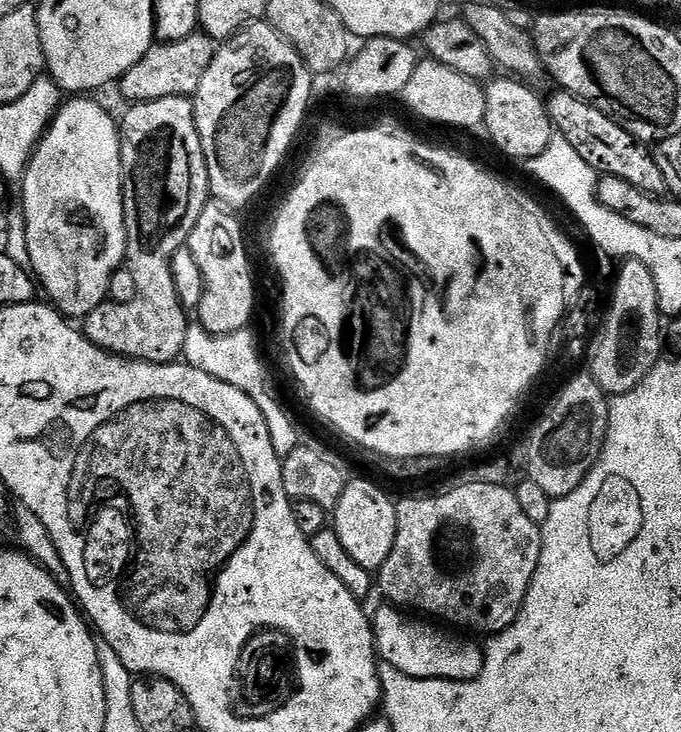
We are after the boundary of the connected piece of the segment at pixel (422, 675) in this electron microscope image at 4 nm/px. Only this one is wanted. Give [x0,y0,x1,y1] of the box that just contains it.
[371,606,484,680]

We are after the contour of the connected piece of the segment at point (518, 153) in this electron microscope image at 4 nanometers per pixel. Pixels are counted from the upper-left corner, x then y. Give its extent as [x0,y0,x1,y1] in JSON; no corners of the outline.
[482,78,554,162]

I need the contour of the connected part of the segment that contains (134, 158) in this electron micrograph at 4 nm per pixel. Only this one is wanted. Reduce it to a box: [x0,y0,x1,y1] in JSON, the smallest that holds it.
[82,96,210,364]

